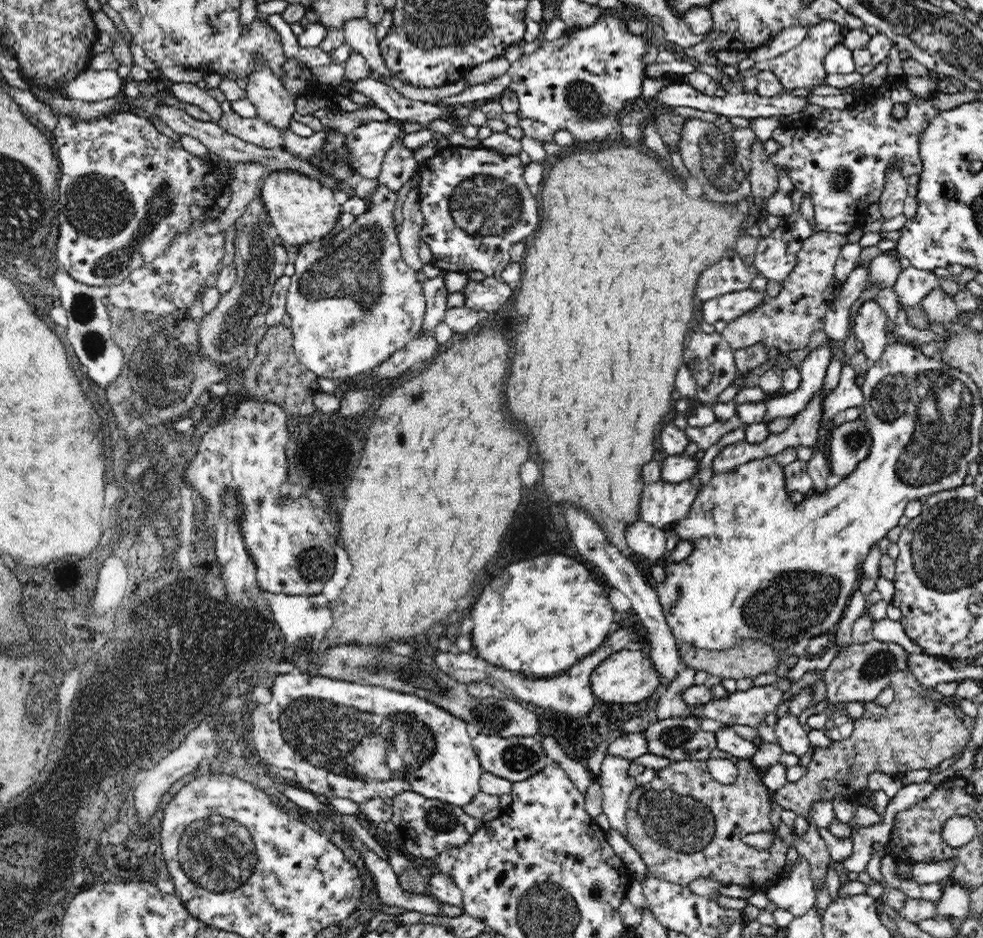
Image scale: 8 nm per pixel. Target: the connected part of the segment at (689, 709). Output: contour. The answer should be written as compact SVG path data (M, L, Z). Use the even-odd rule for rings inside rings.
M754 686L744 692L732 692L728 698L715 698L703 705L688 705L681 714L696 719L710 718L715 723L722 722L732 727L744 724L757 729L768 714L772 714L783 700L784 692L770 686Z

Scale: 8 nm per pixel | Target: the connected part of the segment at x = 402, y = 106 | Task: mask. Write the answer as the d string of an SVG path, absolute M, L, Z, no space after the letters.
M369 77L354 82L350 92L354 91L366 95L370 99L370 103L376 103L376 107L388 114L390 118L404 123L428 125L434 120L441 119L447 113L447 110L440 104L432 105L426 102L409 100L394 88Z

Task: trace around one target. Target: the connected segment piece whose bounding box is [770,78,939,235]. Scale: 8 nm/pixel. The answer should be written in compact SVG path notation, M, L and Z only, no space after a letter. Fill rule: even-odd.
M888 78L878 88L872 88L872 94L859 96L850 109L845 111L825 109L818 118L803 117L780 124L774 130L772 139L782 148L770 155L770 161L777 170L784 169L784 173L788 173L795 188L801 190L804 196L810 196L814 205L814 231L846 235L857 223L866 219L868 207L878 204L880 196L884 194L885 174L890 169L900 169L900 173L904 173L906 179L912 174L920 174L922 170L919 155L921 135L938 113L931 99L917 98L907 88L906 82ZM898 103L906 104L906 116L900 120L891 114L894 104Z

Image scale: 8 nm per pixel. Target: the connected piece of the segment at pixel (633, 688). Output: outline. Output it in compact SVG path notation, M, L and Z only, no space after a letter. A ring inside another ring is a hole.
M622 649L610 654L596 667L591 674L590 685L597 701L636 704L649 699L656 690L661 690L661 679L648 655L639 650Z

